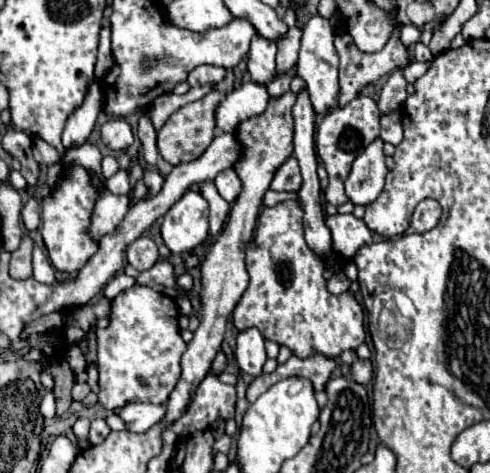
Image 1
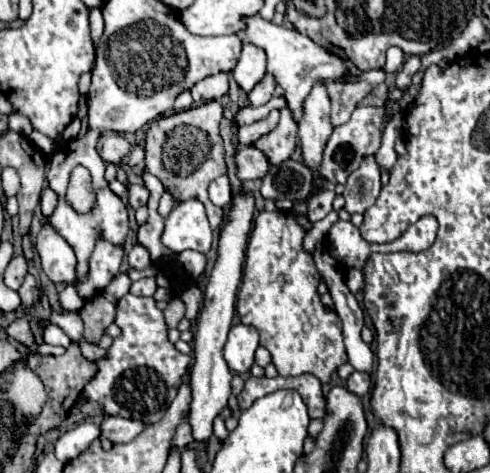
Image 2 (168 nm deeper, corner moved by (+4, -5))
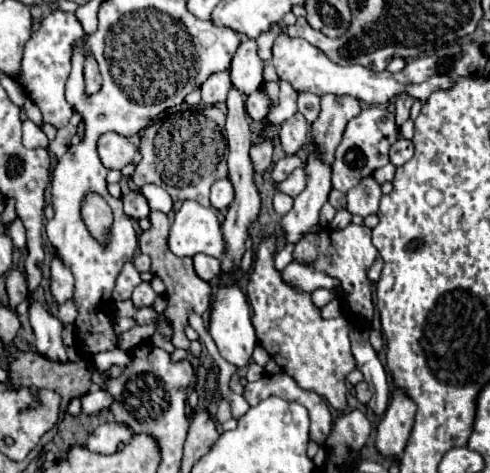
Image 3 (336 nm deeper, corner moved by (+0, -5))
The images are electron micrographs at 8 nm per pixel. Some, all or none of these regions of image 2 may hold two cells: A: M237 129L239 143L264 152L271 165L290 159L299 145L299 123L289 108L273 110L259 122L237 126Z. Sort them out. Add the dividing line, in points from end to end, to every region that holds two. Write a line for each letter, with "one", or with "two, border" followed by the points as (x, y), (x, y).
A: two, border (279, 111), (279, 118), (275, 127), (262, 135), (254, 143), (255, 146)

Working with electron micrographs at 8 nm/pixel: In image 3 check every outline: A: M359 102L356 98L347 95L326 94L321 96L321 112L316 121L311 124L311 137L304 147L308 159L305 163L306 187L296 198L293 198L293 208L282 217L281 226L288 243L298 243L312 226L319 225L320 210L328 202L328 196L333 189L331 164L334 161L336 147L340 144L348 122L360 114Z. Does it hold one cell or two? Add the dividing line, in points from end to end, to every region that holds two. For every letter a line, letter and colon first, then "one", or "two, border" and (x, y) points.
A: two, border (310, 140), (315, 140), (321, 146), (321, 157), (330, 165)

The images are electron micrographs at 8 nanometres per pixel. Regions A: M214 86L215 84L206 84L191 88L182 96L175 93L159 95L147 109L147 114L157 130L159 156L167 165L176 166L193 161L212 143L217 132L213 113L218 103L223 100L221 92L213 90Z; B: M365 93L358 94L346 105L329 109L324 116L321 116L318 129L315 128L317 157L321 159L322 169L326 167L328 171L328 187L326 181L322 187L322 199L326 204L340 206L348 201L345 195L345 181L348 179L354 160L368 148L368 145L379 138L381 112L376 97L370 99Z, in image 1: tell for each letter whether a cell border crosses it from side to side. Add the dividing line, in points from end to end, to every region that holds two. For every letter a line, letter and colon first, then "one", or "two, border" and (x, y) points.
A: two, border (212, 90), (210, 89), (199, 98), (180, 106), (157, 130)
B: one

